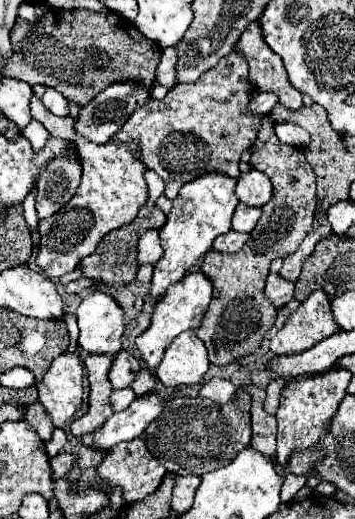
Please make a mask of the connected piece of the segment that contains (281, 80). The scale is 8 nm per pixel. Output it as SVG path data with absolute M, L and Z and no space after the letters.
M255 19L253 23L247 25L247 29L243 31L243 35L239 35L239 43L235 45L235 53L243 53L243 57L247 59L249 65L249 85L251 85L251 93L277 93L279 95L279 103L291 111L299 111L299 107L303 107L301 101L301 93L297 89L291 87L289 79L287 79L287 71L283 67L283 61L279 55L275 55L271 51L271 47L267 47L263 35L261 35L261 27L259 21Z

